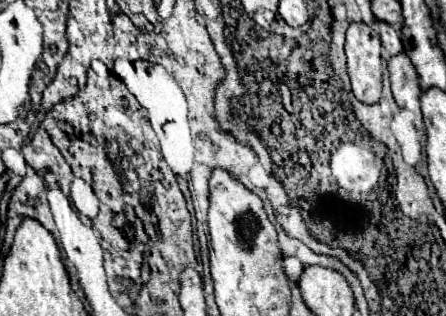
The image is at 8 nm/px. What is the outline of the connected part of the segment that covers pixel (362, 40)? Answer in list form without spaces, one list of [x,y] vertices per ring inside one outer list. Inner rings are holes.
[[[352,22],[346,32],[346,58],[356,98],[368,104],[378,102],[382,92],[382,44],[378,32],[364,22]]]

